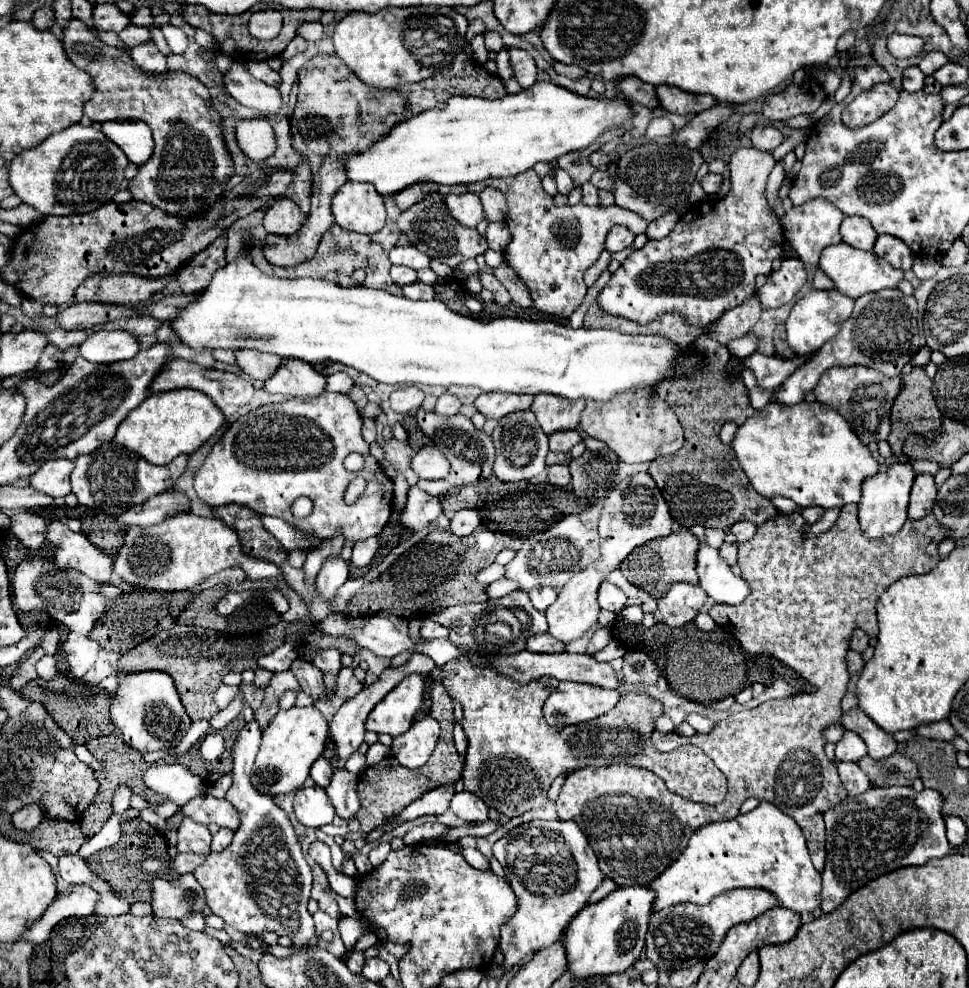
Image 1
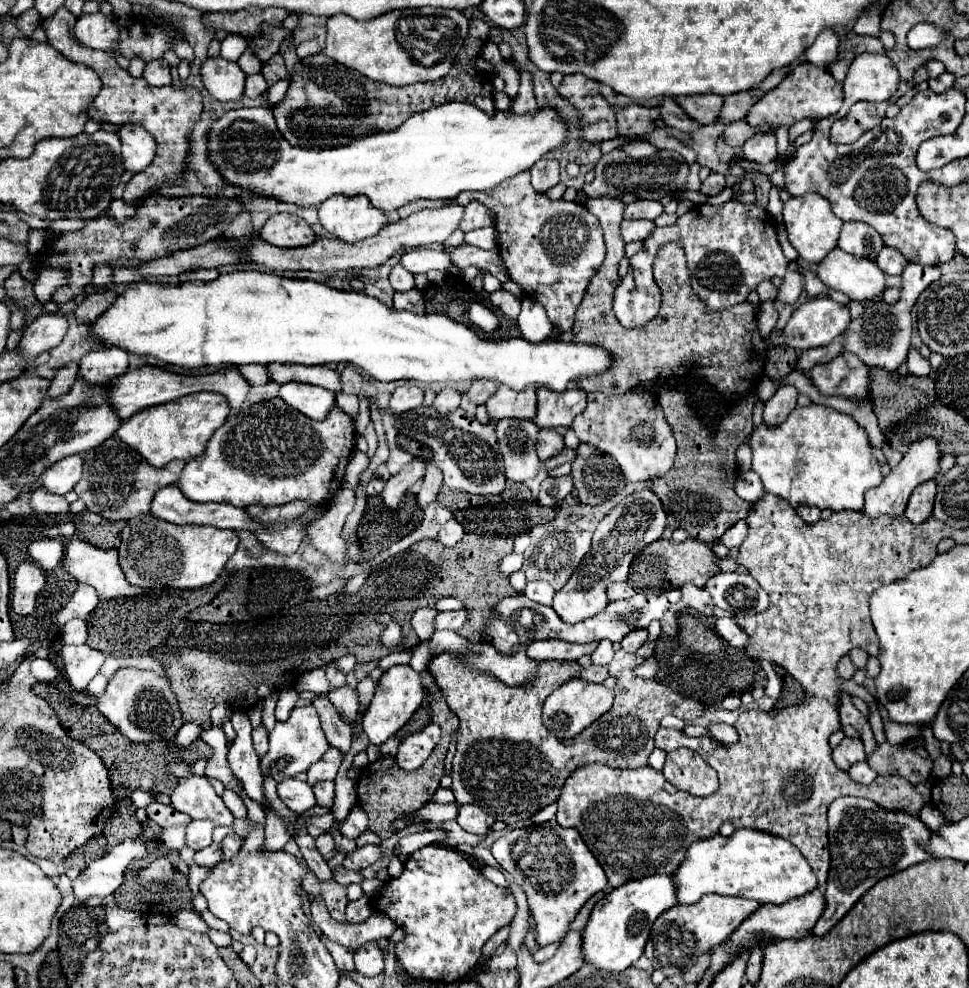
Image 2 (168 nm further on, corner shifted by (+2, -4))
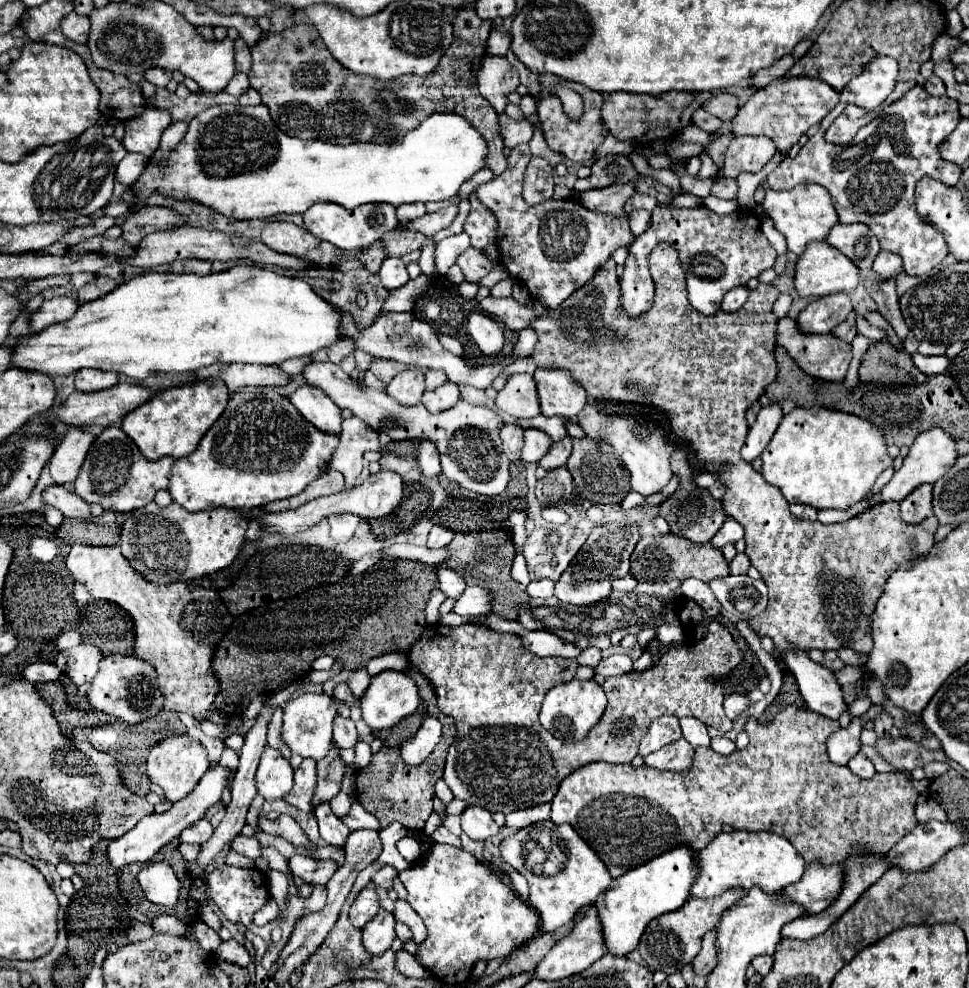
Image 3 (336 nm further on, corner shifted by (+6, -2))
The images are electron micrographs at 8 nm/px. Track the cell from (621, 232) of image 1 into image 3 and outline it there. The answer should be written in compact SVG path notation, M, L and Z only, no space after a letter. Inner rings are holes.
M633 210L629 214L629 224L631 224L631 232L635 236L643 234L649 228L649 224L651 224L651 212L647 212L647 210Z

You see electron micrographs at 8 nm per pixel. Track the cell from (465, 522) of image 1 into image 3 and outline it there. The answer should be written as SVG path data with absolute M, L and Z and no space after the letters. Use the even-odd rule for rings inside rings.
M433 526L431 532L429 532L429 538L427 538L427 548L443 548L443 546L449 546L451 540L453 540L453 532L443 528L443 526Z

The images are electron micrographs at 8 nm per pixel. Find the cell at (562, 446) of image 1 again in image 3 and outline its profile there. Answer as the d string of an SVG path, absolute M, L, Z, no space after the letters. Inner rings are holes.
M527 428L525 438L523 438L523 450L521 450L521 460L523 462L539 462L551 446L551 438L537 428Z

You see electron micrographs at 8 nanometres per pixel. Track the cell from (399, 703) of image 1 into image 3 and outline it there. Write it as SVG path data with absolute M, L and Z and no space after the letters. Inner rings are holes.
M385 670L371 678L359 706L363 710L363 720L371 730L393 728L401 718L417 710L417 686L405 672Z

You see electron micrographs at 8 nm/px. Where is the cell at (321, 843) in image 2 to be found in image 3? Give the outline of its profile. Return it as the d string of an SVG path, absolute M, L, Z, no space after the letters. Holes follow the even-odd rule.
M329 804L317 806L317 808L315 808L315 816L317 816L317 820L319 820L321 838L323 838L327 844L343 846L343 842L347 840L347 834L351 834L351 830L331 812Z

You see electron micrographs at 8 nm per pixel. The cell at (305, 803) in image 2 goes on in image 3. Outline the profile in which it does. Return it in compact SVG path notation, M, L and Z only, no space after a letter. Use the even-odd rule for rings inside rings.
M265 746L259 768L255 772L255 786L265 800L283 798L293 786L293 768L277 750Z

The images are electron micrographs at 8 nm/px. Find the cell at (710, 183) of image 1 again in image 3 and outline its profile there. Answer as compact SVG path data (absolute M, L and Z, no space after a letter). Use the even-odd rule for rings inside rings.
M717 176L715 178L715 184L713 184L713 190L711 194L717 196L717 198L725 198L725 200L735 200L737 198L737 182L731 180L731 178L725 178L725 176Z

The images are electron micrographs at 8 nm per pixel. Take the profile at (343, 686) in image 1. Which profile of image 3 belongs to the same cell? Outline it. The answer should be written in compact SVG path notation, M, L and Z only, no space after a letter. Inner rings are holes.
M337 716L333 722L333 742L339 748L355 748L357 740L359 740L359 736L357 736L353 720Z

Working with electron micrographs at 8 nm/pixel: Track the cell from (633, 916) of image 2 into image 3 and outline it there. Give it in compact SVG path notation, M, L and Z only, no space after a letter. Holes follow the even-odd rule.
M675 846L675 850L667 850L661 858L653 858L647 866L637 866L623 874L623 878L615 878L599 898L597 910L603 924L603 938L611 954L627 956L639 944L639 938L647 924L661 914L679 910L691 898L691 886L697 880L697 852L689 846Z

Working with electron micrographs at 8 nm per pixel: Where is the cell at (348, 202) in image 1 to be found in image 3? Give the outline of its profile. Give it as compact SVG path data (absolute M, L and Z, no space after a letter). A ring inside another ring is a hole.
M315 204L303 214L305 228L319 240L327 240L335 244L341 250L361 250L379 240L385 232L391 232L397 228L399 220L395 216L395 206L387 204L367 204L367 206L357 206L357 208L343 208L335 204Z

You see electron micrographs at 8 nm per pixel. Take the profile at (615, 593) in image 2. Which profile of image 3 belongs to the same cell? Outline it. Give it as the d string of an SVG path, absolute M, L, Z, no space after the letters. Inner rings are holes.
M625 576L625 578L617 578L613 580L613 590L621 590L621 592L631 592L637 586L637 580L633 576Z

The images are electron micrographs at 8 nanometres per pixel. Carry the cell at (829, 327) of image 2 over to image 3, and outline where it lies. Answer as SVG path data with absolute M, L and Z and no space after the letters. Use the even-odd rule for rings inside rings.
M845 292L821 296L799 314L797 324L805 334L827 334L831 328L841 324L851 314L851 310L853 306Z

